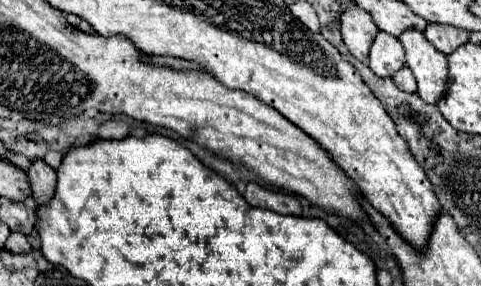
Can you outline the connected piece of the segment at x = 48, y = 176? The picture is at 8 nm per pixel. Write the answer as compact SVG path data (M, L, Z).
M32 159L26 171L28 181L32 185L32 197L38 205L50 201L56 187L56 171L44 159Z

